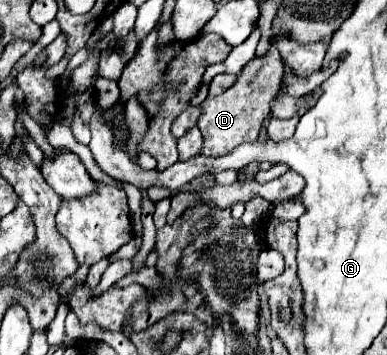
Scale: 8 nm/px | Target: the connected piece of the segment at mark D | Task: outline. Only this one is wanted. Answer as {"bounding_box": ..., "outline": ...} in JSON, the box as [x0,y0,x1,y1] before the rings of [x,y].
{"bounding_box":[197,45,284,155],"outline":[[[275,45],[263,57],[253,57],[237,75],[237,81],[219,97],[207,97],[203,101],[203,115],[197,123],[203,135],[203,155],[227,155],[241,143],[253,143],[259,139],[263,123],[271,115],[271,101],[281,91],[284,64]]]}

